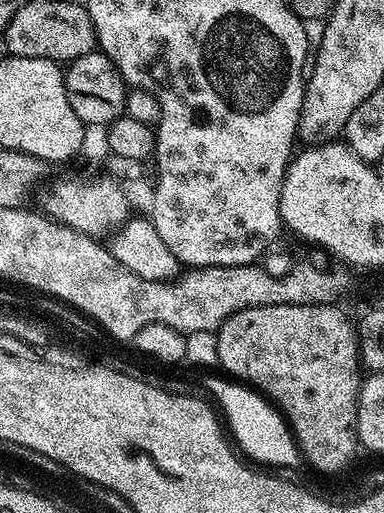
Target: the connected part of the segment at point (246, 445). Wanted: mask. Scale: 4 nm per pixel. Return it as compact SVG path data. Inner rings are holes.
M222 378L213 388L225 388L226 400L220 405L226 427L238 449L250 460L289 468L301 462L301 451L286 418L270 401L252 387Z

